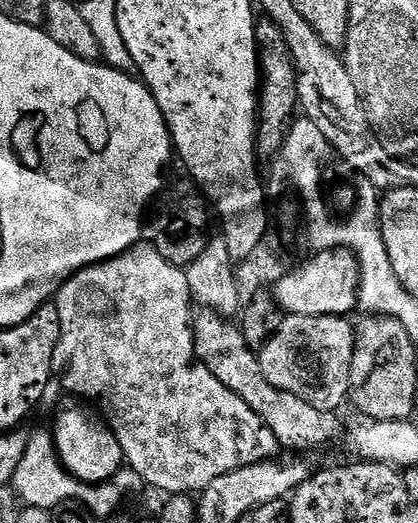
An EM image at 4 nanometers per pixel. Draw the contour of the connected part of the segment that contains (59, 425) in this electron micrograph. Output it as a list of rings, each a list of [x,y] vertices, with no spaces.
[[[63,406],[52,419],[53,441],[59,461],[80,482],[105,483],[124,466],[120,441],[93,410],[90,412],[82,407],[65,407]]]

